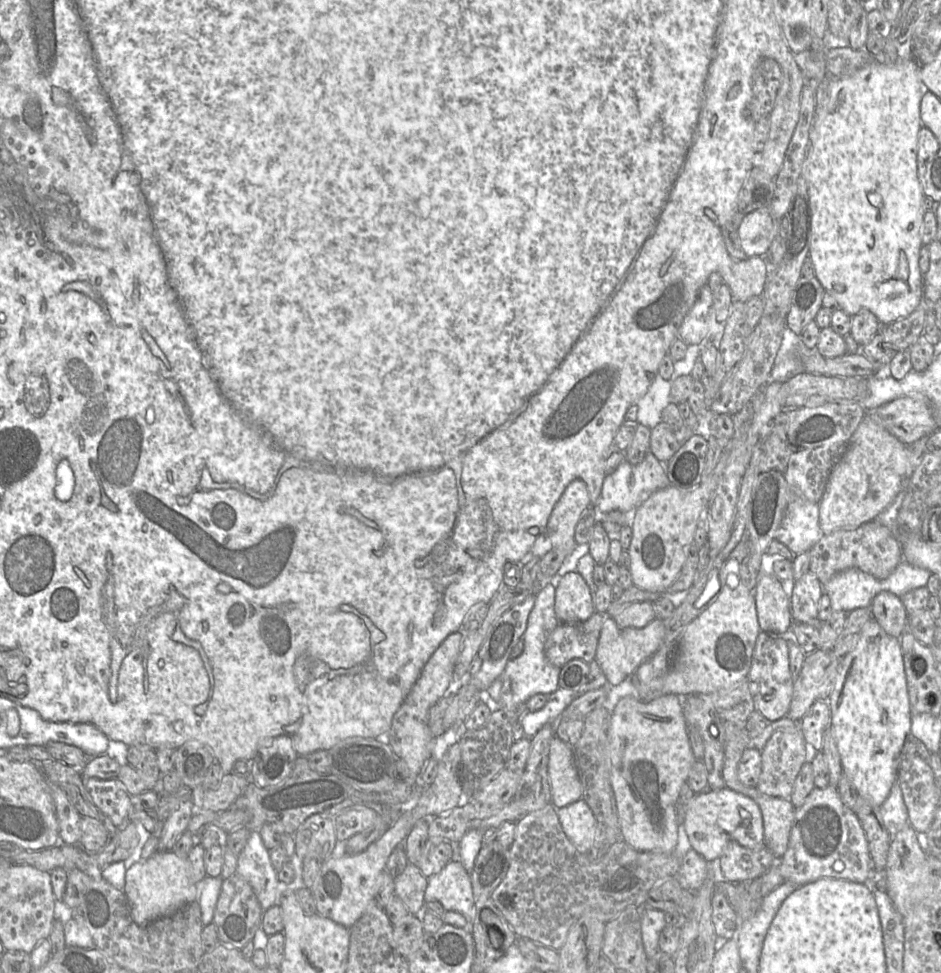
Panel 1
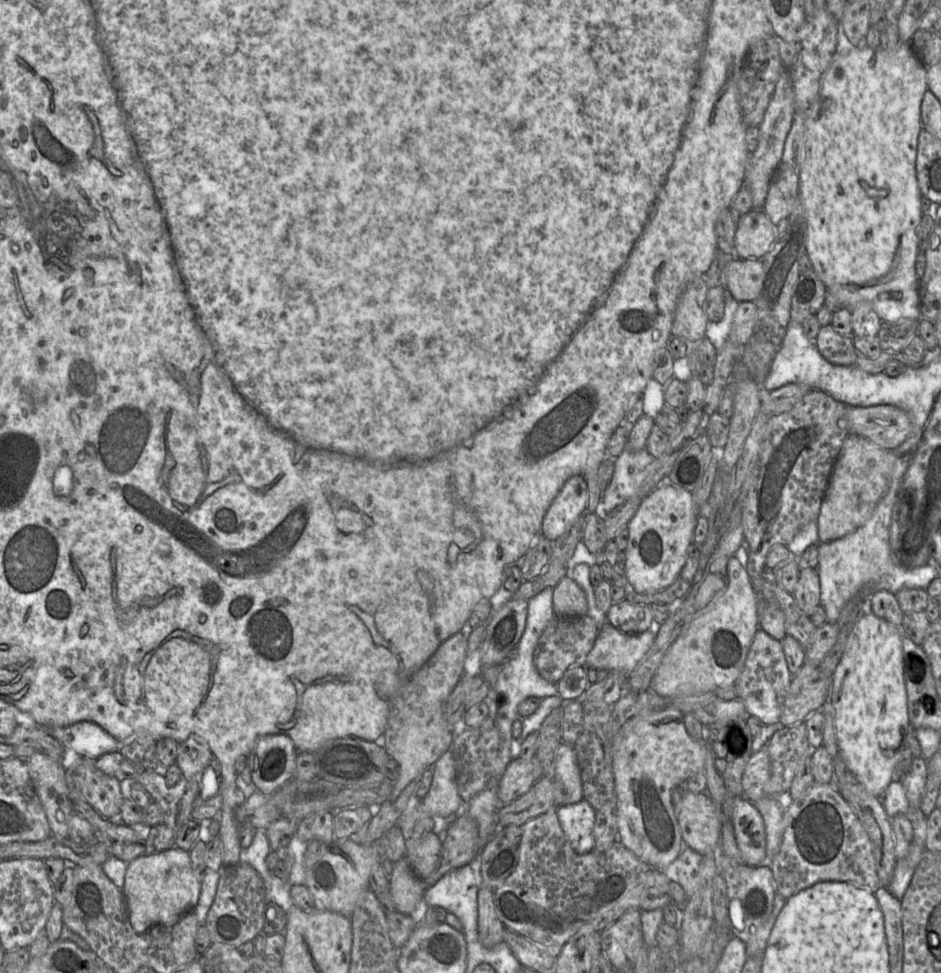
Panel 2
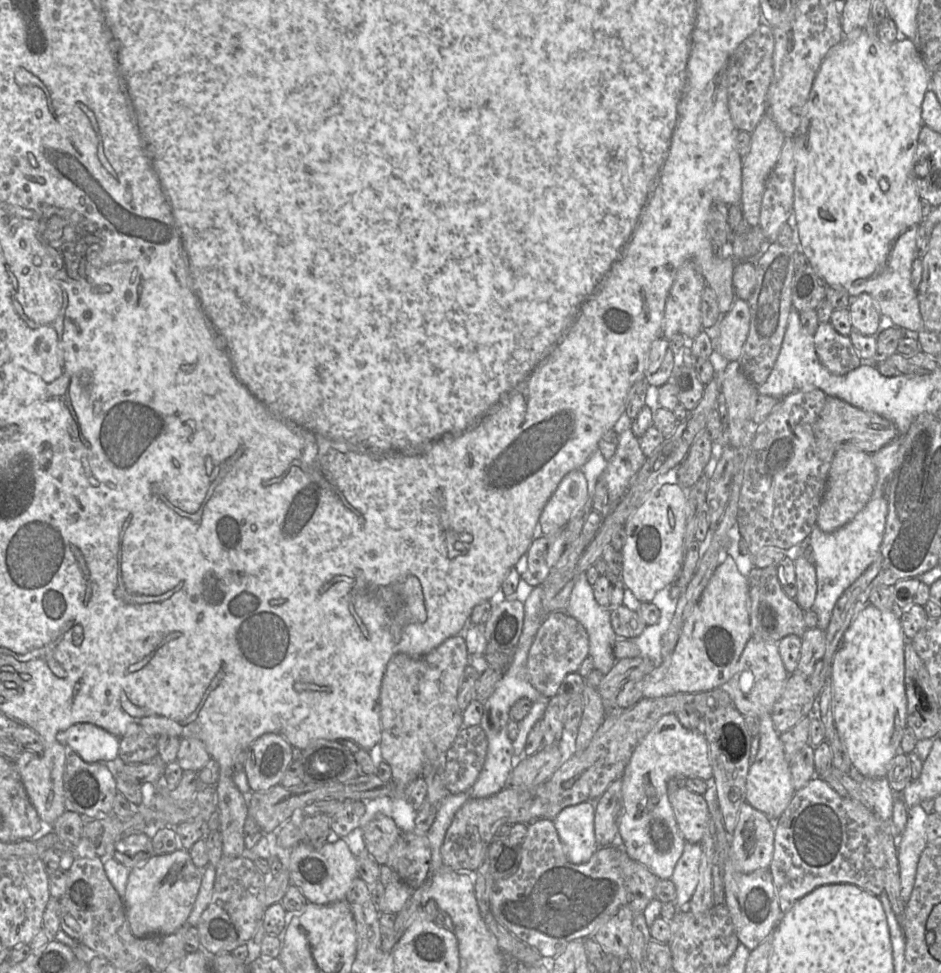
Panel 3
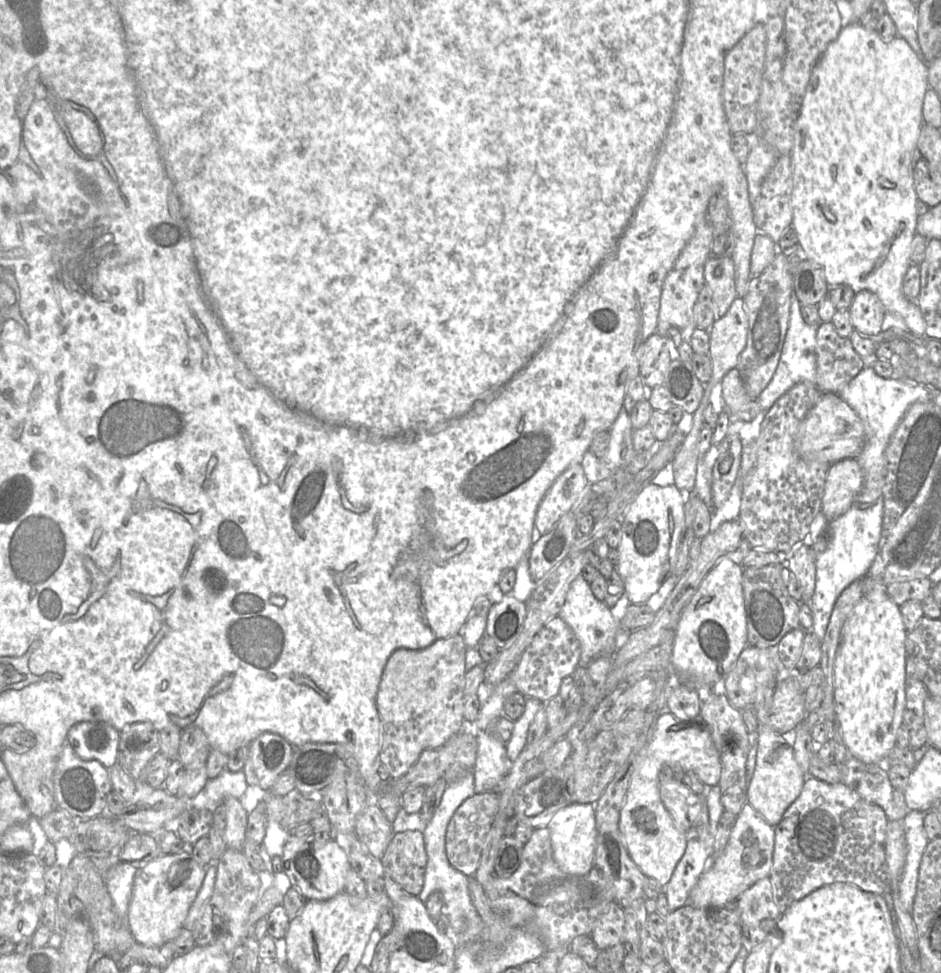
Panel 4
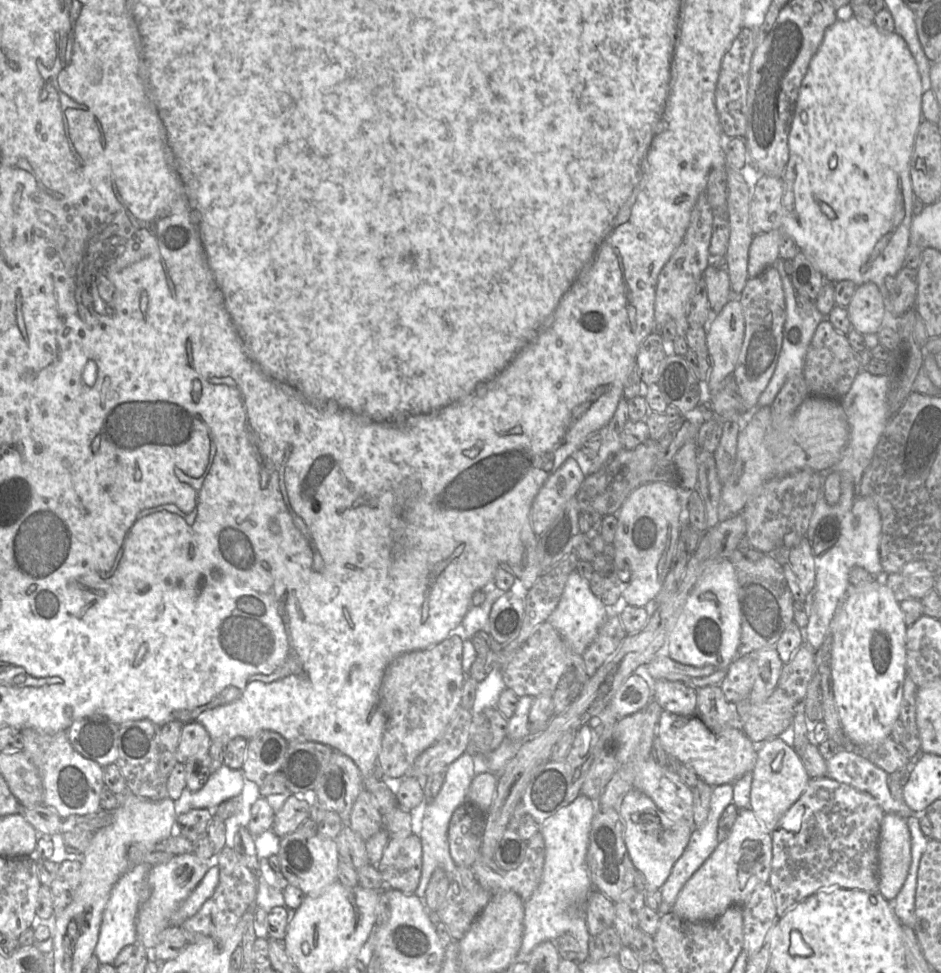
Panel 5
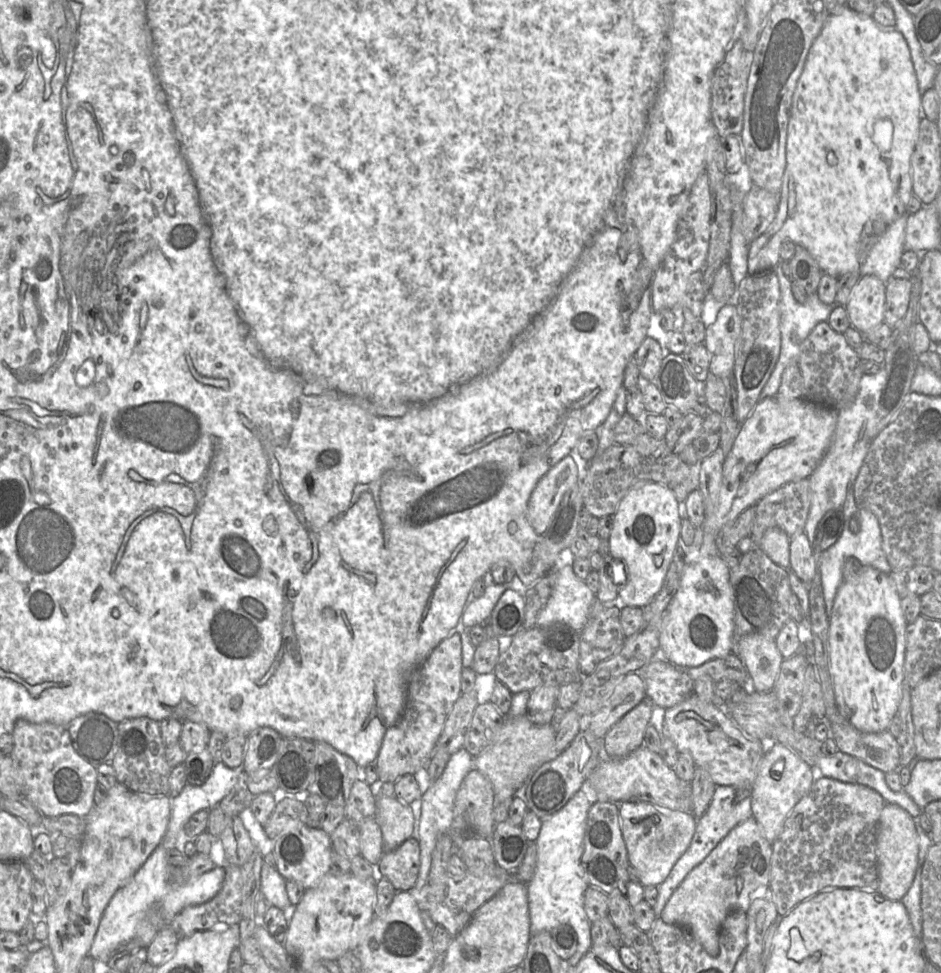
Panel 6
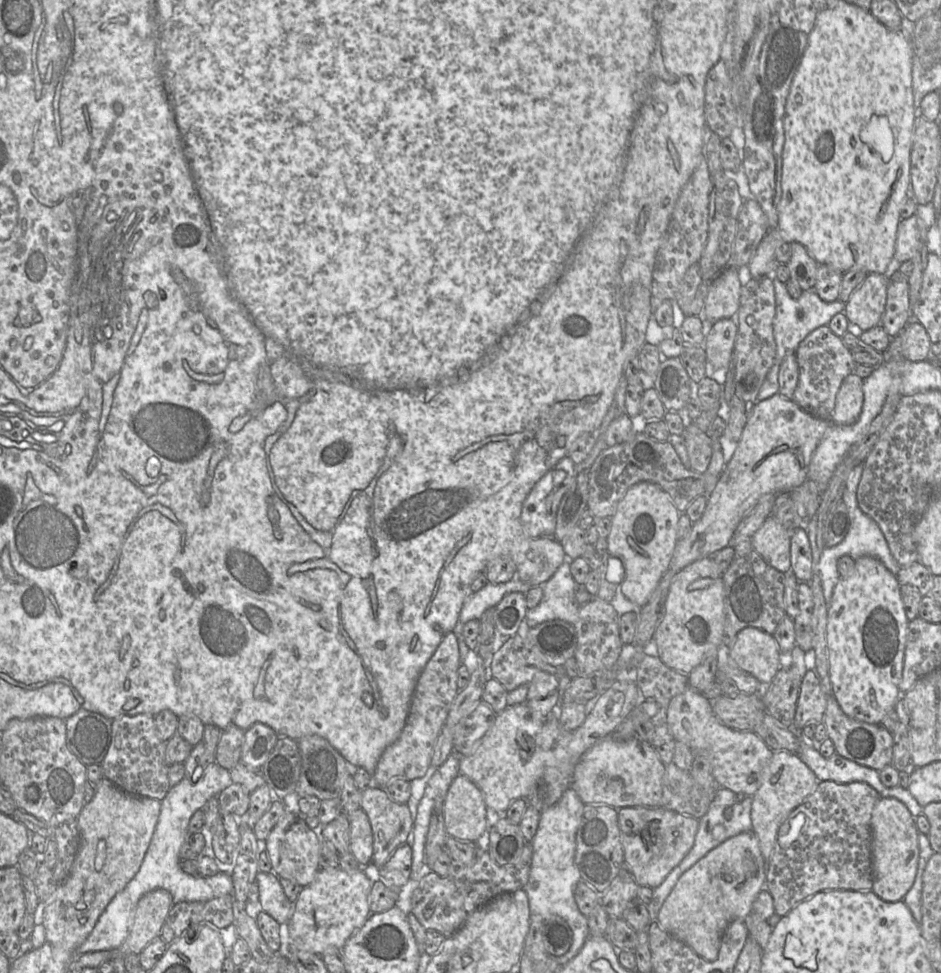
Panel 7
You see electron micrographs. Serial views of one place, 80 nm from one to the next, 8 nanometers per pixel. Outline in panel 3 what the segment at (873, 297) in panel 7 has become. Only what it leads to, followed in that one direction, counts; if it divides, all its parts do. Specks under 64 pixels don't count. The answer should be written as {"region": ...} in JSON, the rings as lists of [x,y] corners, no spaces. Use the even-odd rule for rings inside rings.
{"region":[[[861,293],[852,298],[848,309],[854,331],[866,336],[877,335],[881,313],[876,302],[868,293]]]}

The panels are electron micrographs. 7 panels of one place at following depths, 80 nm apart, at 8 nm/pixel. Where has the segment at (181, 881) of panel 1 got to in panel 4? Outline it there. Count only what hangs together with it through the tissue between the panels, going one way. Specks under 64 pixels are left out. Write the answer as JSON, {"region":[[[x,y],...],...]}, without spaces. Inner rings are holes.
{"region":[[[189,849],[163,854],[137,869],[127,913],[128,927],[135,941],[148,947],[172,941],[183,927],[205,873],[206,867],[193,858]]]}

